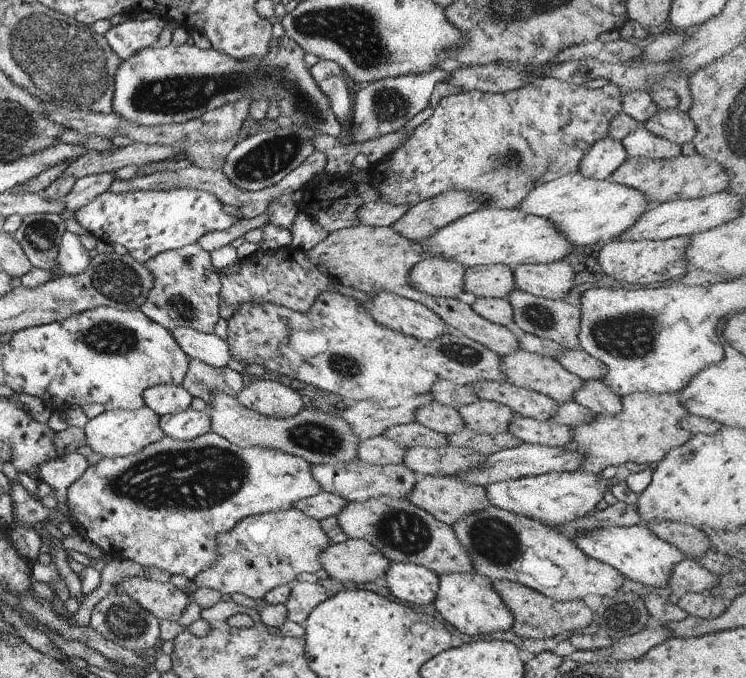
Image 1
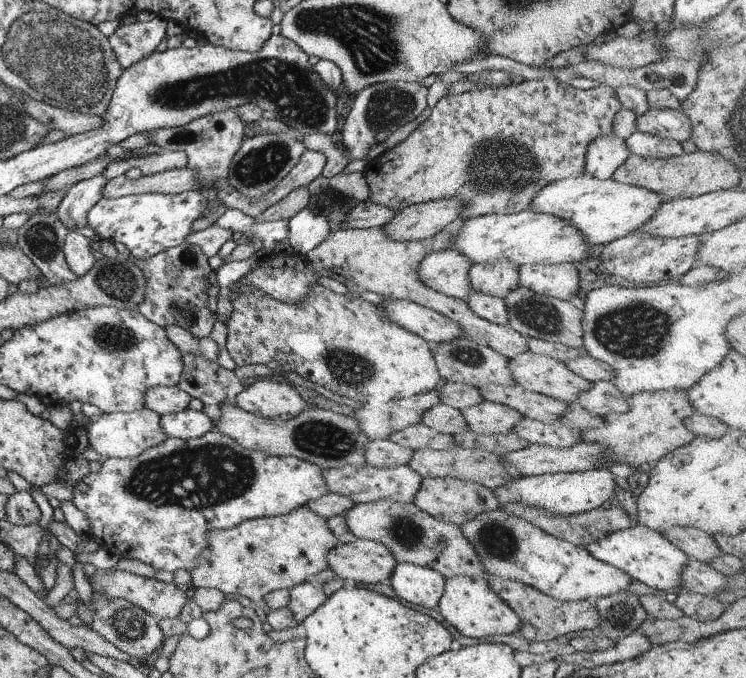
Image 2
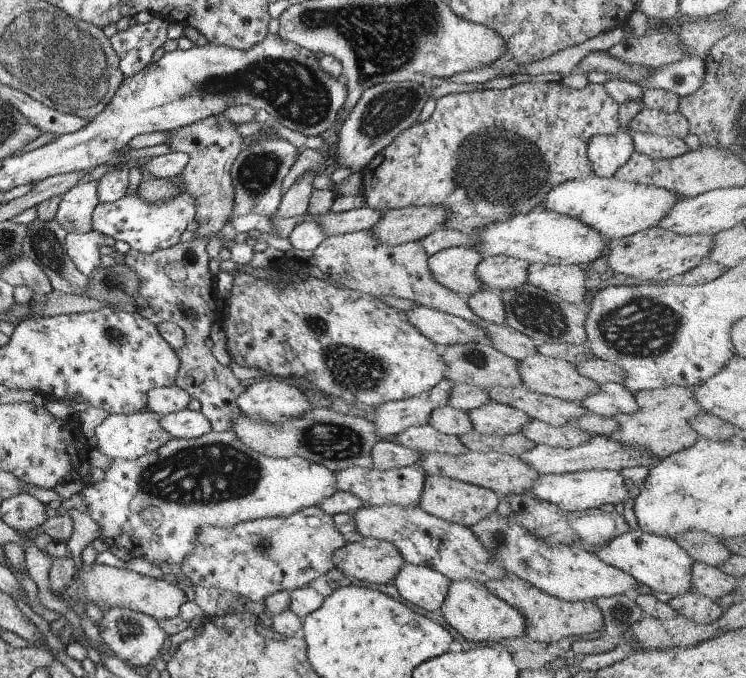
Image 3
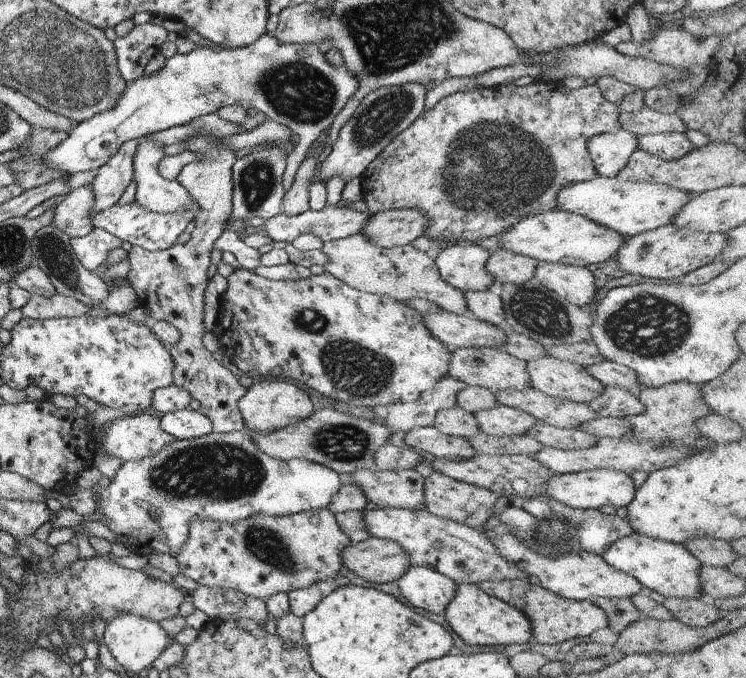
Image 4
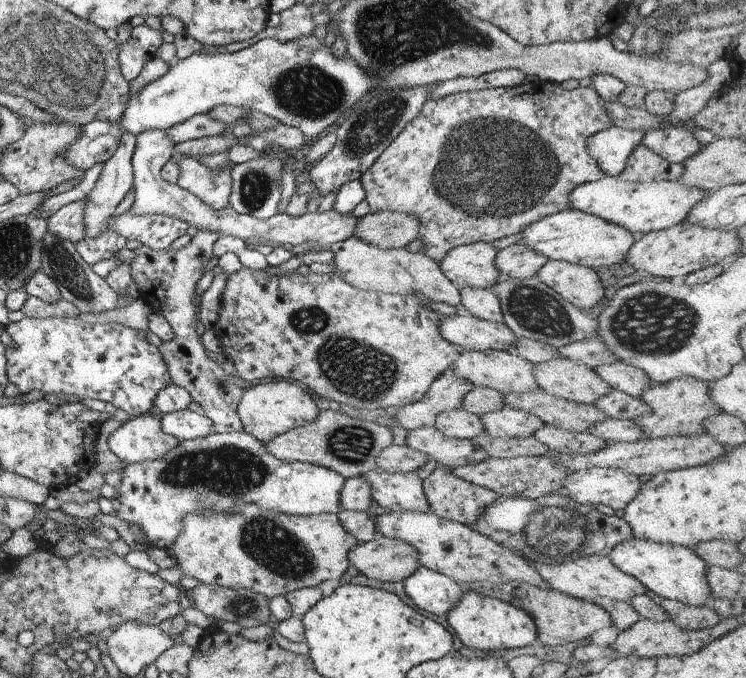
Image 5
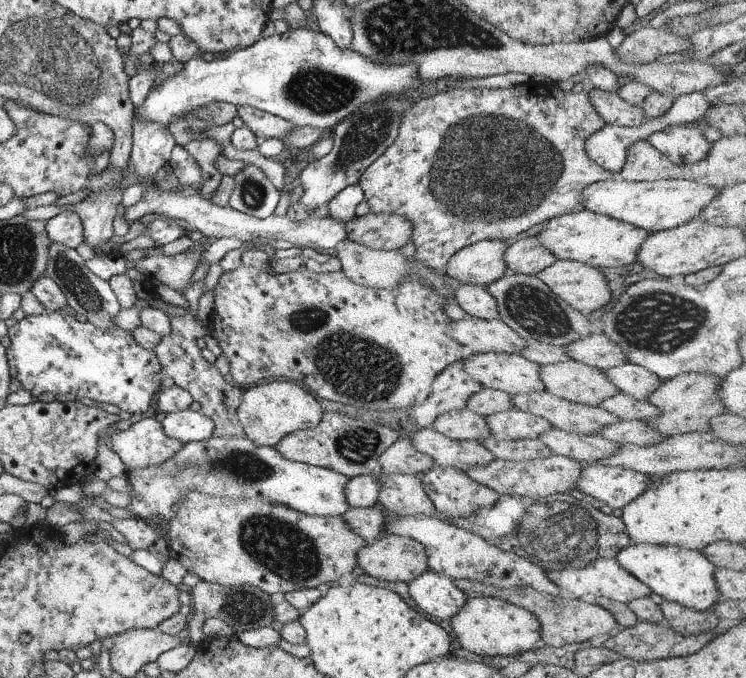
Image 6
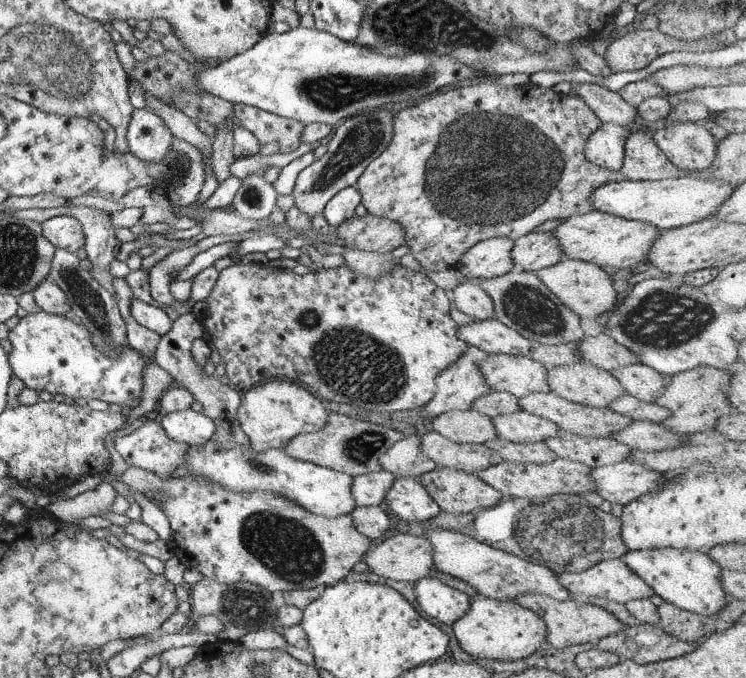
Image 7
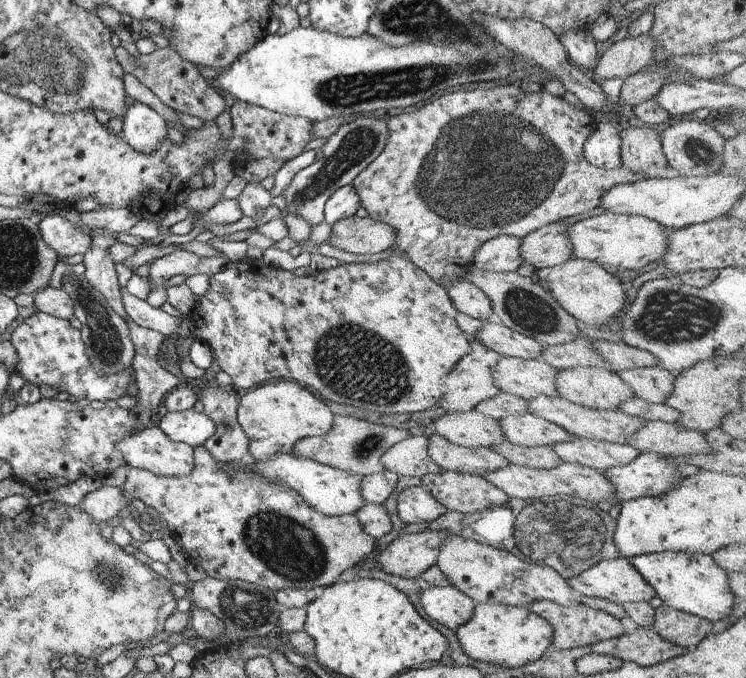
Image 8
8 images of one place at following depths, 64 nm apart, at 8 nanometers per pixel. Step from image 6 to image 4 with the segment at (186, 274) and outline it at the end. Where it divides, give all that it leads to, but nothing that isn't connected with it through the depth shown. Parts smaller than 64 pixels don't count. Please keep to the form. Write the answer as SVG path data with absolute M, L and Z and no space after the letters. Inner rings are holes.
M200 135L187 142L188 150L206 156L203 160L186 164L177 176L177 181L201 206L201 213L194 218L191 238L184 244L172 245L161 251L147 251L133 246L129 251L131 269L127 276L134 303L146 308L151 323L169 322L180 333L179 341L169 348L173 358L173 384L184 387L190 398L200 402L200 412L212 421L214 433L227 433L246 428L237 402L247 388L202 345L205 334L202 320L204 290L210 281L206 272L211 265L214 242L220 238L224 220L230 217L233 209L233 166L237 159L234 150L223 146L223 138Z

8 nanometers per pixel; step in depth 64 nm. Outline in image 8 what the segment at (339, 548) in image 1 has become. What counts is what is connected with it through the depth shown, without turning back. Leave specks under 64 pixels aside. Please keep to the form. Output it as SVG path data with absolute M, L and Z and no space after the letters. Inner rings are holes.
M428 529L420 533L405 534L404 536L394 539L380 556L371 556L370 560L379 562L381 567L384 568L384 572L416 579L417 576L424 573L425 570L437 565L440 547L450 536L452 536L452 534L445 529L438 531Z

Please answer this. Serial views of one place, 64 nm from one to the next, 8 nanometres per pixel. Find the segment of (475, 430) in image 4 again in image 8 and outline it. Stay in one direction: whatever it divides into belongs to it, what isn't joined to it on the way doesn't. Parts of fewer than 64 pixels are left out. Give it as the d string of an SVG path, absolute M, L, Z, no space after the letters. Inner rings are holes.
M475 408L469 411L452 411L435 421L436 434L463 447L491 448L505 440L495 418L484 416Z

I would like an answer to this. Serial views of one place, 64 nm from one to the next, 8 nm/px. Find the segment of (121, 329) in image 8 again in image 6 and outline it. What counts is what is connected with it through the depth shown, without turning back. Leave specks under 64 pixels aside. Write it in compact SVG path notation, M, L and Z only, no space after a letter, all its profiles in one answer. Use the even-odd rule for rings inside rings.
M51 242L49 260L45 275L58 284L74 314L86 316L86 320L102 332L113 332L119 328L113 318L121 309L121 304L114 291L110 288L107 280L96 276L86 267L85 260L77 253L76 249Z

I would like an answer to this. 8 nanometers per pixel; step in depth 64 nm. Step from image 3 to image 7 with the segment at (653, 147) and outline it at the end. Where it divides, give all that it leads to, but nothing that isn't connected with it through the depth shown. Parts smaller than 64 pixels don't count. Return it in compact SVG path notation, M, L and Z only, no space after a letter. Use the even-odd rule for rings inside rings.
M684 121L666 124L653 132L668 160L683 171L703 171L714 164L717 140L702 124Z

